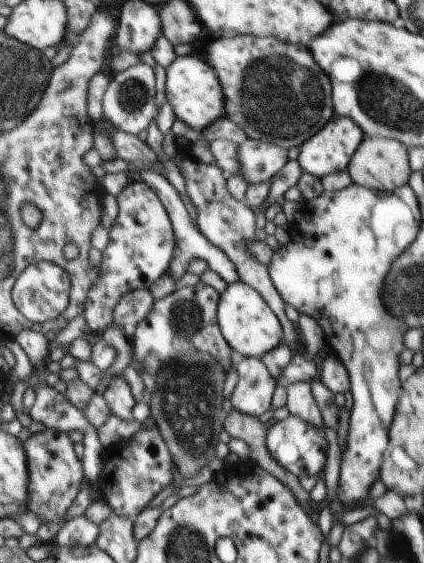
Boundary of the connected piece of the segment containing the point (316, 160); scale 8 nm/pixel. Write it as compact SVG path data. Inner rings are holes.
M335 116L321 131L317 131L315 135L311 136L311 139L307 139L303 145L300 145L297 161L299 161L303 172L321 179L331 173L345 171L351 163L351 157L355 155L355 151L363 143L364 137L365 133L361 131L361 127L353 119Z

